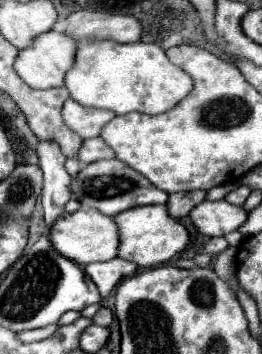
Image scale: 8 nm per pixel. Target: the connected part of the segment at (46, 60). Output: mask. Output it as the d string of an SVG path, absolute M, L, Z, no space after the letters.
M44 32L44 36L38 36L32 40L28 48L22 48L16 58L16 74L32 88L56 88L64 84L64 74L72 68L74 64L74 54L76 54L76 40L62 32Z

